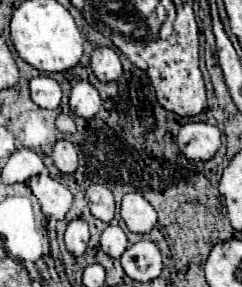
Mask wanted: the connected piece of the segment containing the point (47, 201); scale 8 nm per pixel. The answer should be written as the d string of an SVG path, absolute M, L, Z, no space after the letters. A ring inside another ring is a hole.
M42 172L38 176L32 176L30 180L30 190L40 202L40 210L46 218L50 220L64 220L66 212L72 206L72 194L70 190L60 184L58 180L50 178L48 172Z

